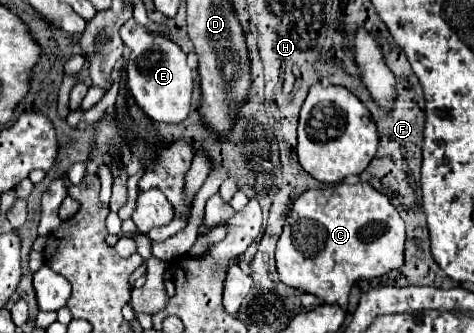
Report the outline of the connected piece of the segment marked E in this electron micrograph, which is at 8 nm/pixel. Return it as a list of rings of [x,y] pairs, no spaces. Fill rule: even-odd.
[[[135,19],[121,25],[121,39],[131,49],[127,59],[127,87],[137,105],[153,121],[181,123],[189,115],[193,95],[193,69],[187,63],[187,55],[171,39],[145,31]]]

